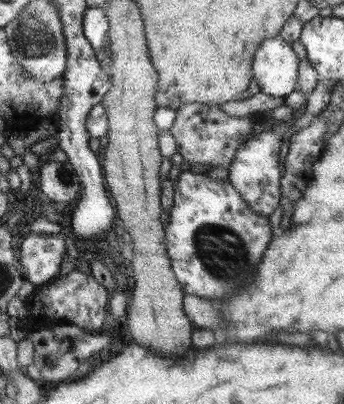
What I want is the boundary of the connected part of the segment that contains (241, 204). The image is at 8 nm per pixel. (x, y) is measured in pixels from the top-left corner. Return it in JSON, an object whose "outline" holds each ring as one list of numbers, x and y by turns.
{"outline":[[187,170,178,176,174,203,167,214,168,251,172,267,188,295,198,296,213,302,225,301,254,281,265,251,273,239,268,217,260,217,243,200,242,195,227,179,225,182,210,178,208,173,194,174]]}

